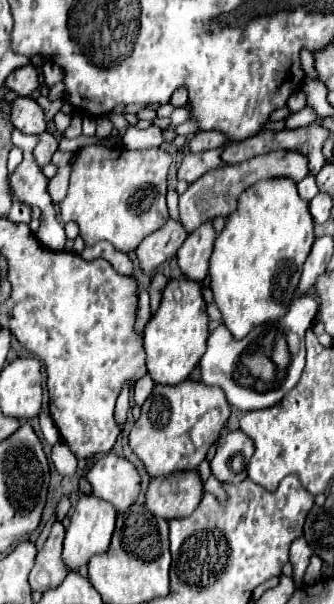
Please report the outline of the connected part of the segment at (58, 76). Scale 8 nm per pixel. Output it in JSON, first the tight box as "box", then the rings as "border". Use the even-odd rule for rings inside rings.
{"box":[42,61,64,88],"border":[[[45,61],[42,67],[42,70],[43,70],[43,76],[45,79],[45,84],[49,88],[63,81],[64,72],[59,66],[56,66],[56,64],[50,61]]]}

